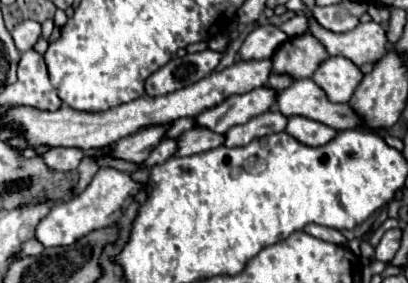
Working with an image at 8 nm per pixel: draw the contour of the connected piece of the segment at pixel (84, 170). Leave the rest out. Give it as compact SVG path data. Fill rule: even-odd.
M84 156L80 166L78 166L80 182L78 182L78 188L76 188L74 194L80 194L90 184L90 180L96 176L96 172L98 172L98 164L94 164L94 158L92 156Z

